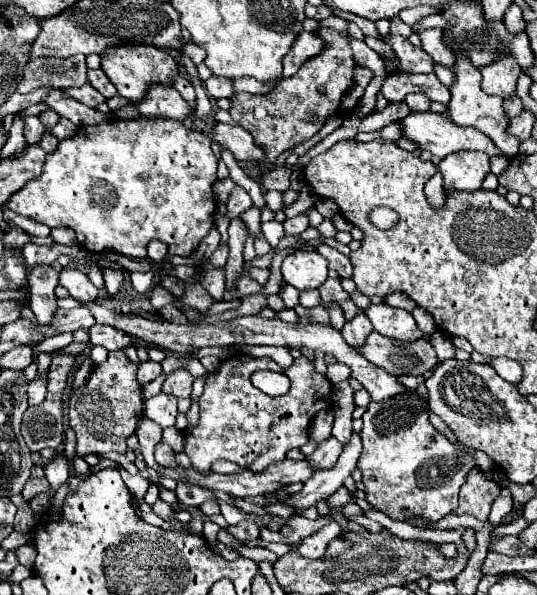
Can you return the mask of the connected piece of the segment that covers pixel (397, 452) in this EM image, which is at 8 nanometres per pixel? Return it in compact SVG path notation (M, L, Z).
M402 393L402 397L390 397L390 401L374 403L370 401L364 413L364 427L360 431L364 451L358 459L358 469L362 471L362 483L366 491L366 501L378 511L386 513L394 521L406 521L412 515L422 515L428 521L438 521L446 513L452 513L458 505L458 489L466 473L476 465L474 459L456 447L428 421L428 413L418 399L418 393Z

